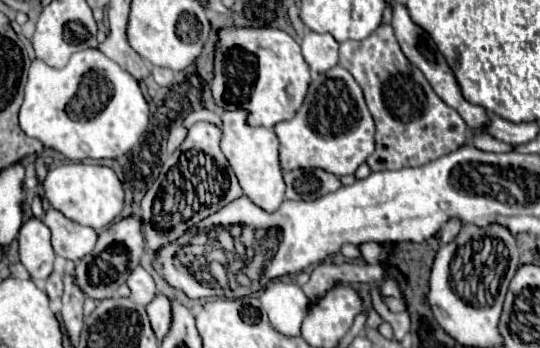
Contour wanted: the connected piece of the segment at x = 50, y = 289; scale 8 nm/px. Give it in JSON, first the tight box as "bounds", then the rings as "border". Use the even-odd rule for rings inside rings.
{"bounds":[45,272,63,298],"border":[[[53,272],[47,280],[45,280],[45,292],[49,298],[59,298],[63,294],[63,280],[59,272]]]}

